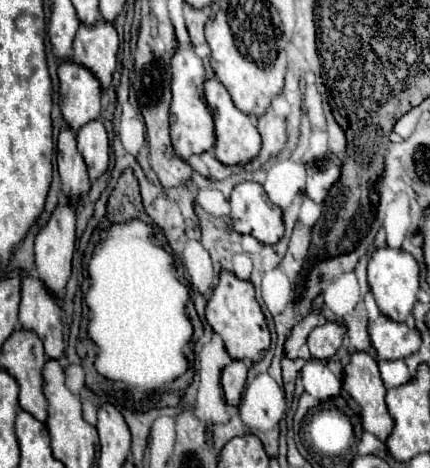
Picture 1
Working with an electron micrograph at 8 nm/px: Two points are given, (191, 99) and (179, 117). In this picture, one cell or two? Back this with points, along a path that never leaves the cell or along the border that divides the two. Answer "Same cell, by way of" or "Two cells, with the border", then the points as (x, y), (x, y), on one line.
Same cell, by way of (186, 108)

